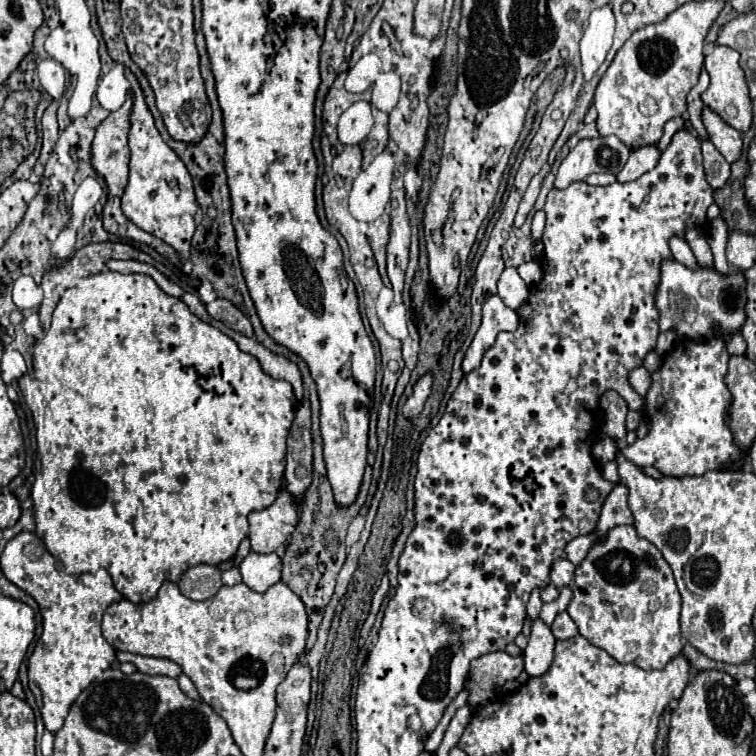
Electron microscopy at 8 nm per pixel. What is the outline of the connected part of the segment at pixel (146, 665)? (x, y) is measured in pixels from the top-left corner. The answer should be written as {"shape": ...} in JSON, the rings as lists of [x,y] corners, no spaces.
{"shape":[[[117,651],[117,663],[133,663],[141,673],[145,675],[167,675],[177,679],[181,675],[181,667],[169,659],[157,659],[157,657],[143,657],[143,655],[133,655],[133,653],[123,653]]]}

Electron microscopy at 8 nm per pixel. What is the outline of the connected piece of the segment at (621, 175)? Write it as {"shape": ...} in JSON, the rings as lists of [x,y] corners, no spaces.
{"shape":[[[645,145],[641,149],[631,151],[629,161],[625,163],[625,167],[617,173],[617,181],[625,183],[625,181],[635,181],[639,179],[643,173],[651,171],[657,163],[659,163],[661,151],[657,145]]]}

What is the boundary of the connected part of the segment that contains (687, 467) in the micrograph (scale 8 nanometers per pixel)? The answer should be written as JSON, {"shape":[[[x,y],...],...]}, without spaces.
{"shape":[[[679,339],[669,355],[663,357],[661,369],[653,375],[653,385],[645,397],[645,415],[649,415],[649,433],[643,439],[637,439],[633,445],[625,445],[621,449],[623,457],[633,461],[639,467],[655,467],[663,475],[683,477],[683,475],[703,475],[711,469],[721,469],[723,463],[735,461],[745,455],[731,441],[731,431],[725,425],[727,405],[731,395],[723,383],[725,375],[725,343],[721,339]]]}

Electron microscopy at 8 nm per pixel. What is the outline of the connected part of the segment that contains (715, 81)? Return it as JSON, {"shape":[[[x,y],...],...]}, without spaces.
{"shape":[[[715,45],[713,49],[709,49],[709,53],[705,55],[705,69],[711,77],[711,85],[709,89],[701,95],[701,101],[713,111],[717,113],[725,123],[729,123],[733,129],[737,129],[739,133],[745,133],[751,125],[749,121],[749,89],[745,83],[745,75],[739,67],[739,53],[731,47],[723,47],[723,45]]]}

